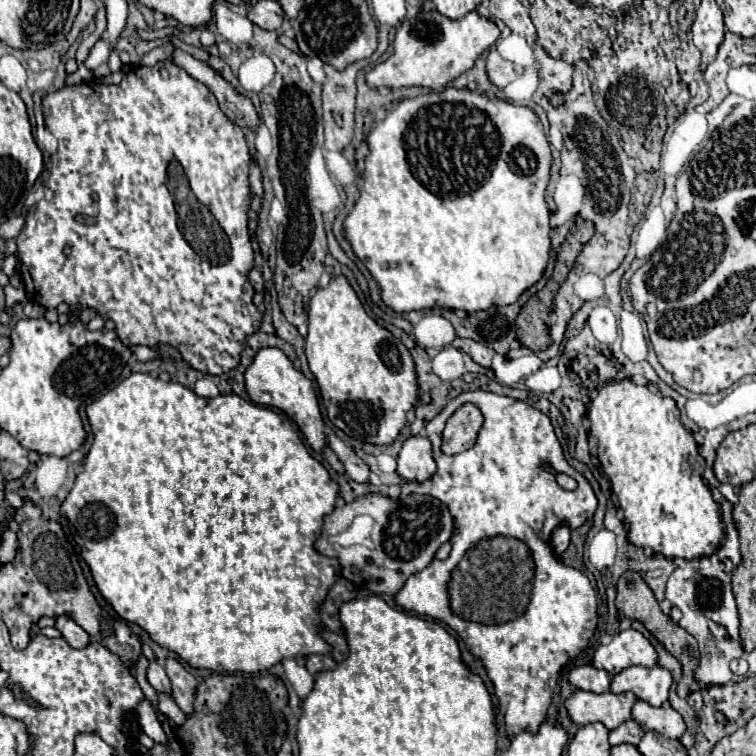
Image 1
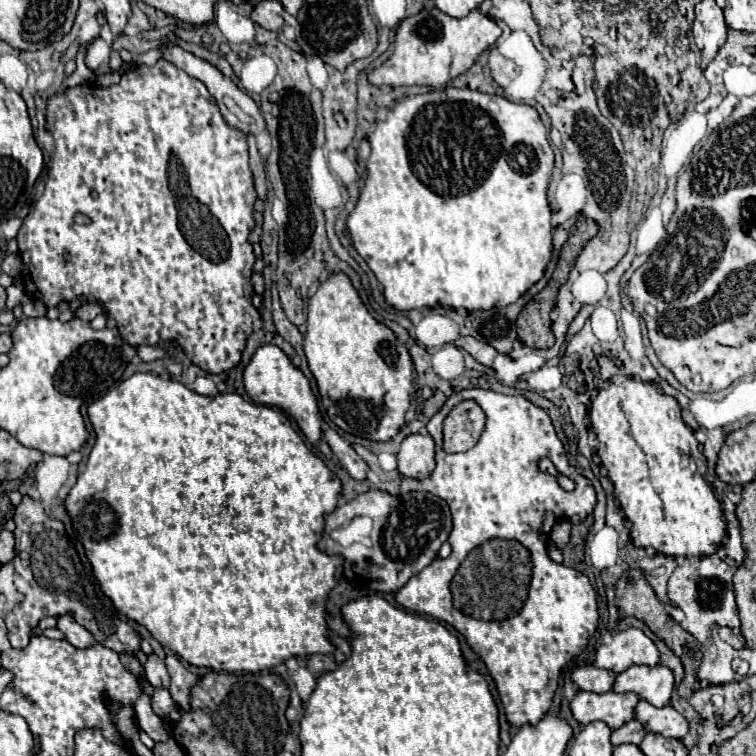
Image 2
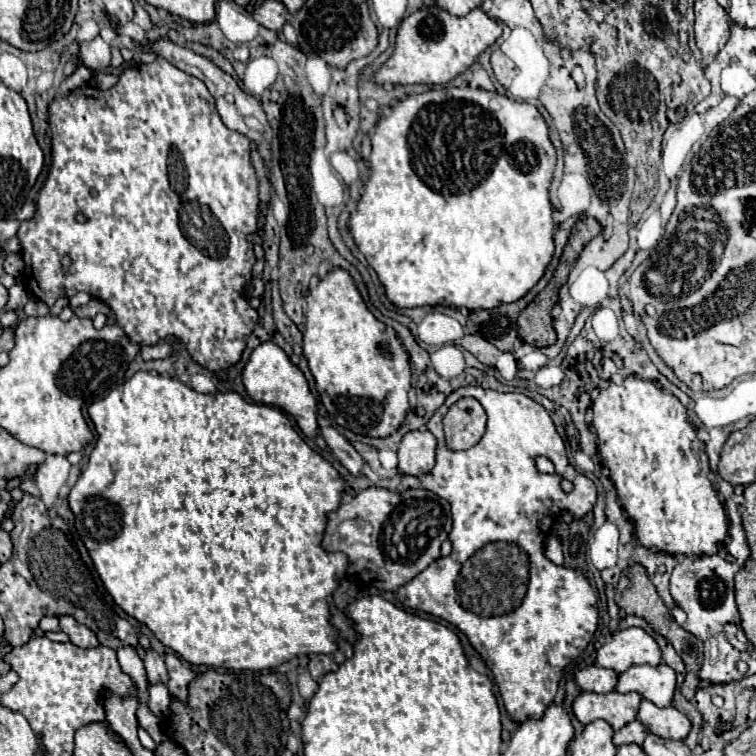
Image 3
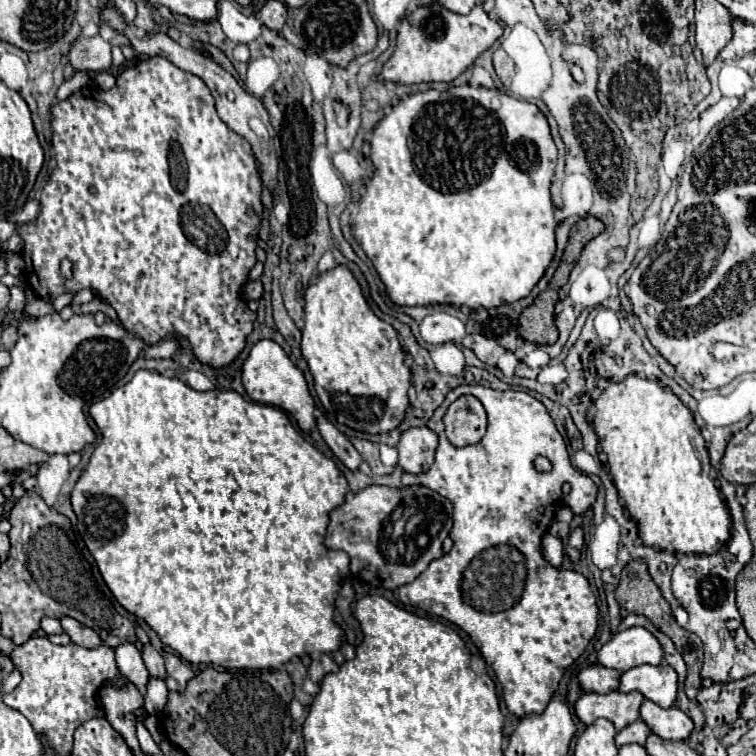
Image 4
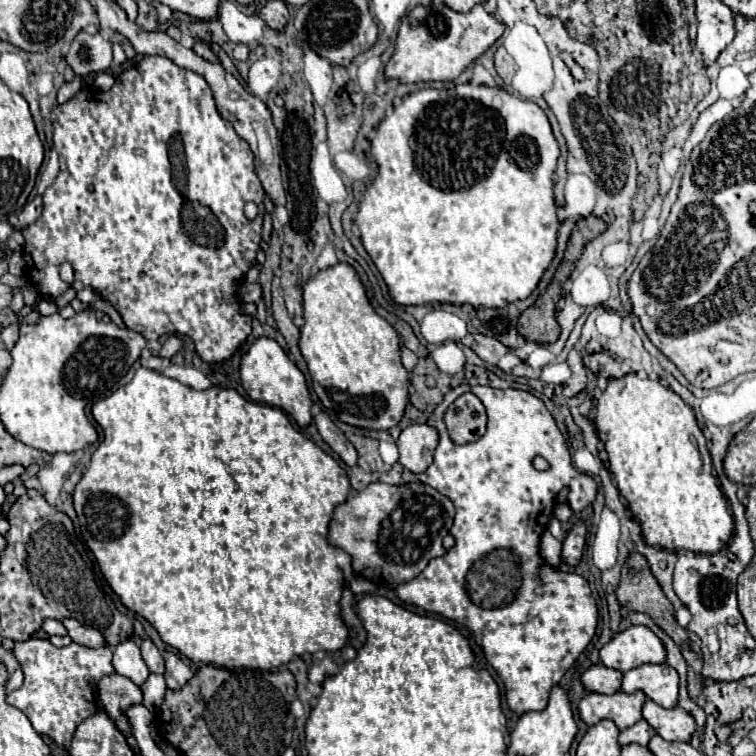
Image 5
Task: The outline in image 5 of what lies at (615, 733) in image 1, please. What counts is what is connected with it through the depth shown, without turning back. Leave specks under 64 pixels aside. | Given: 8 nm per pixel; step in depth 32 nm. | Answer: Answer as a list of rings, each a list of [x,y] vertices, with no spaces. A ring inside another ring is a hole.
[[[640,720],[640,722],[636,722],[634,726],[630,726],[630,728],[626,728],[626,730],[620,732],[618,744],[624,746],[624,744],[636,742],[636,744],[646,746],[648,740],[650,740],[650,736],[654,736],[654,734],[656,734],[654,728],[650,728],[650,724],[646,724],[646,720]]]

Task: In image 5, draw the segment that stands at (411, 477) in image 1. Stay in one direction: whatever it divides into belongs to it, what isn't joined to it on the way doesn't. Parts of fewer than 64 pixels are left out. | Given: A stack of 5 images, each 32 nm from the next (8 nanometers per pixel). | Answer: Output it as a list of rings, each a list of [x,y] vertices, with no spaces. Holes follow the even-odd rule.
[[[428,424],[408,426],[406,430],[402,430],[398,438],[398,450],[400,450],[398,462],[414,474],[426,472],[434,460],[436,446],[438,446],[438,432],[434,428],[430,428]]]

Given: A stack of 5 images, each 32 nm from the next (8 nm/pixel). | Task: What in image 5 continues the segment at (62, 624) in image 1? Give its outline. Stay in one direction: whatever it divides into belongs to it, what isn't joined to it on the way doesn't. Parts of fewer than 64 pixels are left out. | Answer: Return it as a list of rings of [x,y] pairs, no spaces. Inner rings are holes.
[[[66,618],[66,620],[62,620],[62,624],[68,630],[68,636],[72,638],[72,642],[76,642],[76,644],[82,644],[88,648],[100,648],[106,644],[98,630],[86,626],[86,624],[80,624],[74,618]]]

